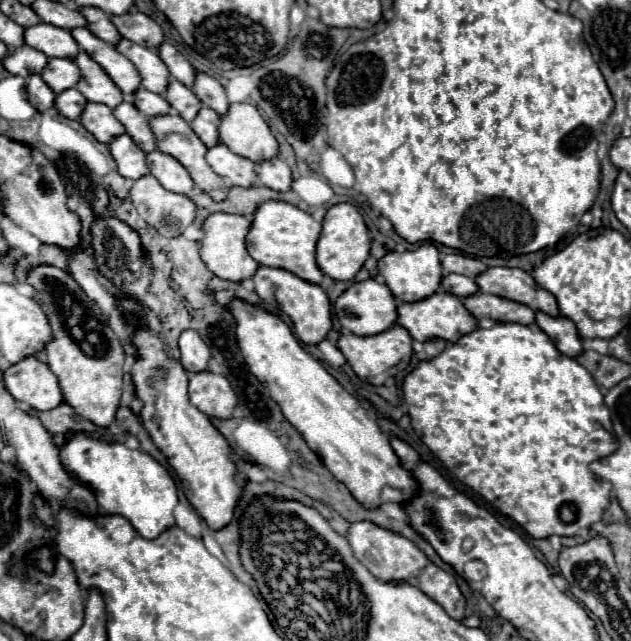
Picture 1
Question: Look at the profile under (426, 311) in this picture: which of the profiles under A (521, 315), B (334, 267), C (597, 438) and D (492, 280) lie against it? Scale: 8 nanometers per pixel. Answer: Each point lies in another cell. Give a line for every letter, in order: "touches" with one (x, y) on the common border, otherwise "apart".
A: touches (470, 311)
B: apart
C: touches (464, 335)
D: apart

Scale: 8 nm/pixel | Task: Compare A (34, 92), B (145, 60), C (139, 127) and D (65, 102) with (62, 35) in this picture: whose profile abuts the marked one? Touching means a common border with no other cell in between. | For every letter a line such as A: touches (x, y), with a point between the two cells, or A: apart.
A: apart
B: apart
C: apart
D: apart

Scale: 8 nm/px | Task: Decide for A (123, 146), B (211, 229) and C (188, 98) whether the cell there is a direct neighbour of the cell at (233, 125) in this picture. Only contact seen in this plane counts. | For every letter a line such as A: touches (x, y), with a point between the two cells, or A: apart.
A: apart
B: apart
C: apart

